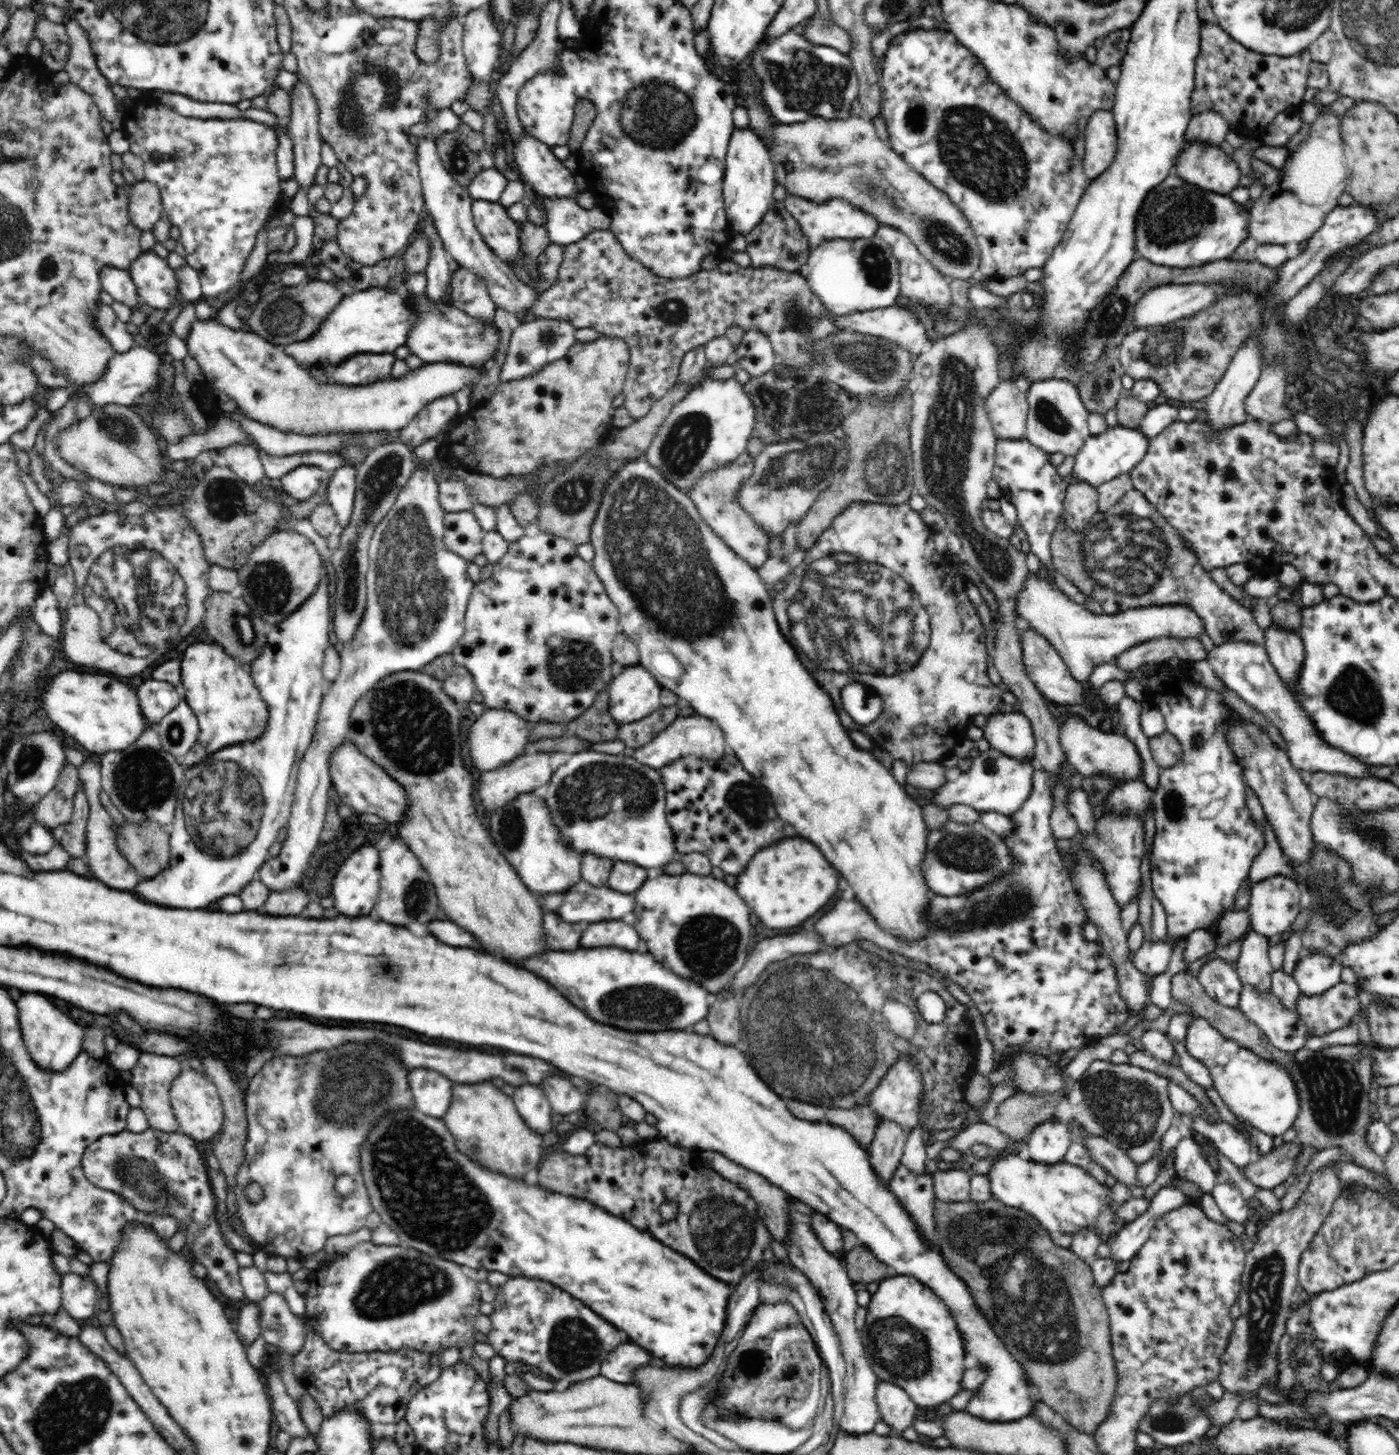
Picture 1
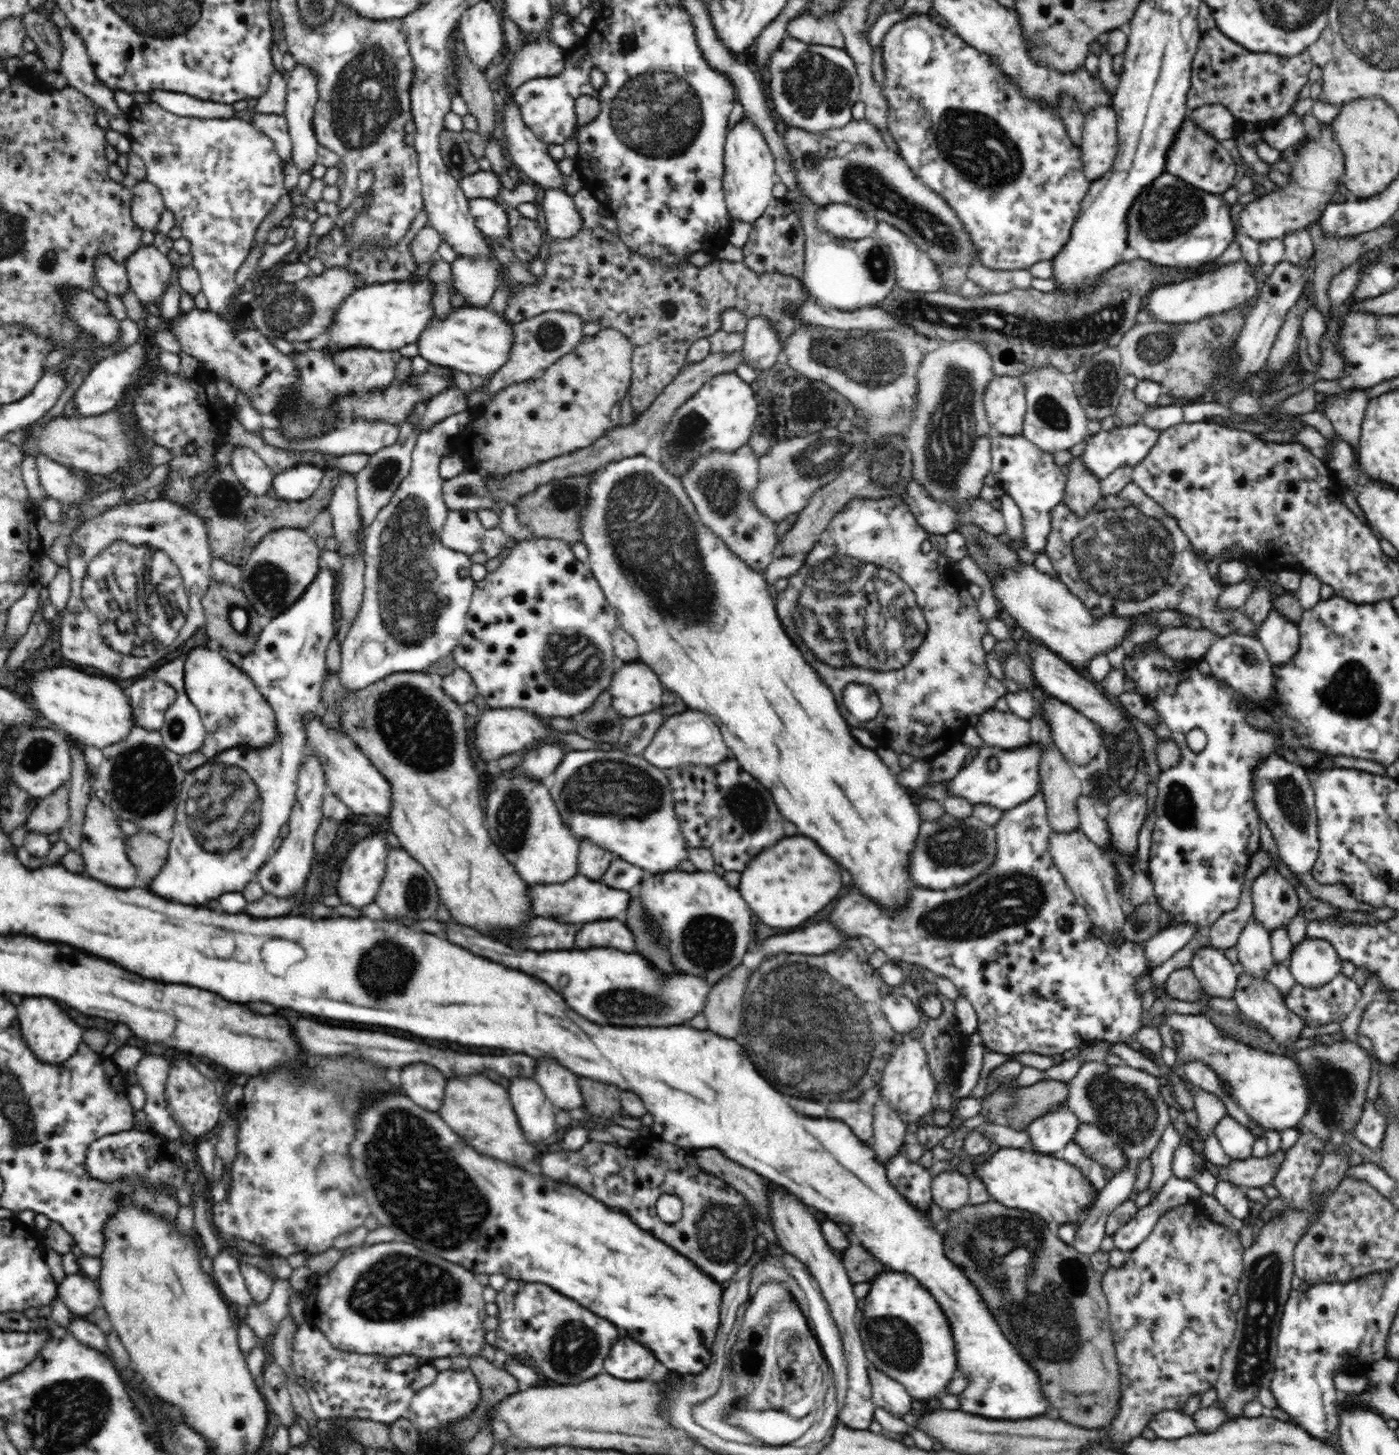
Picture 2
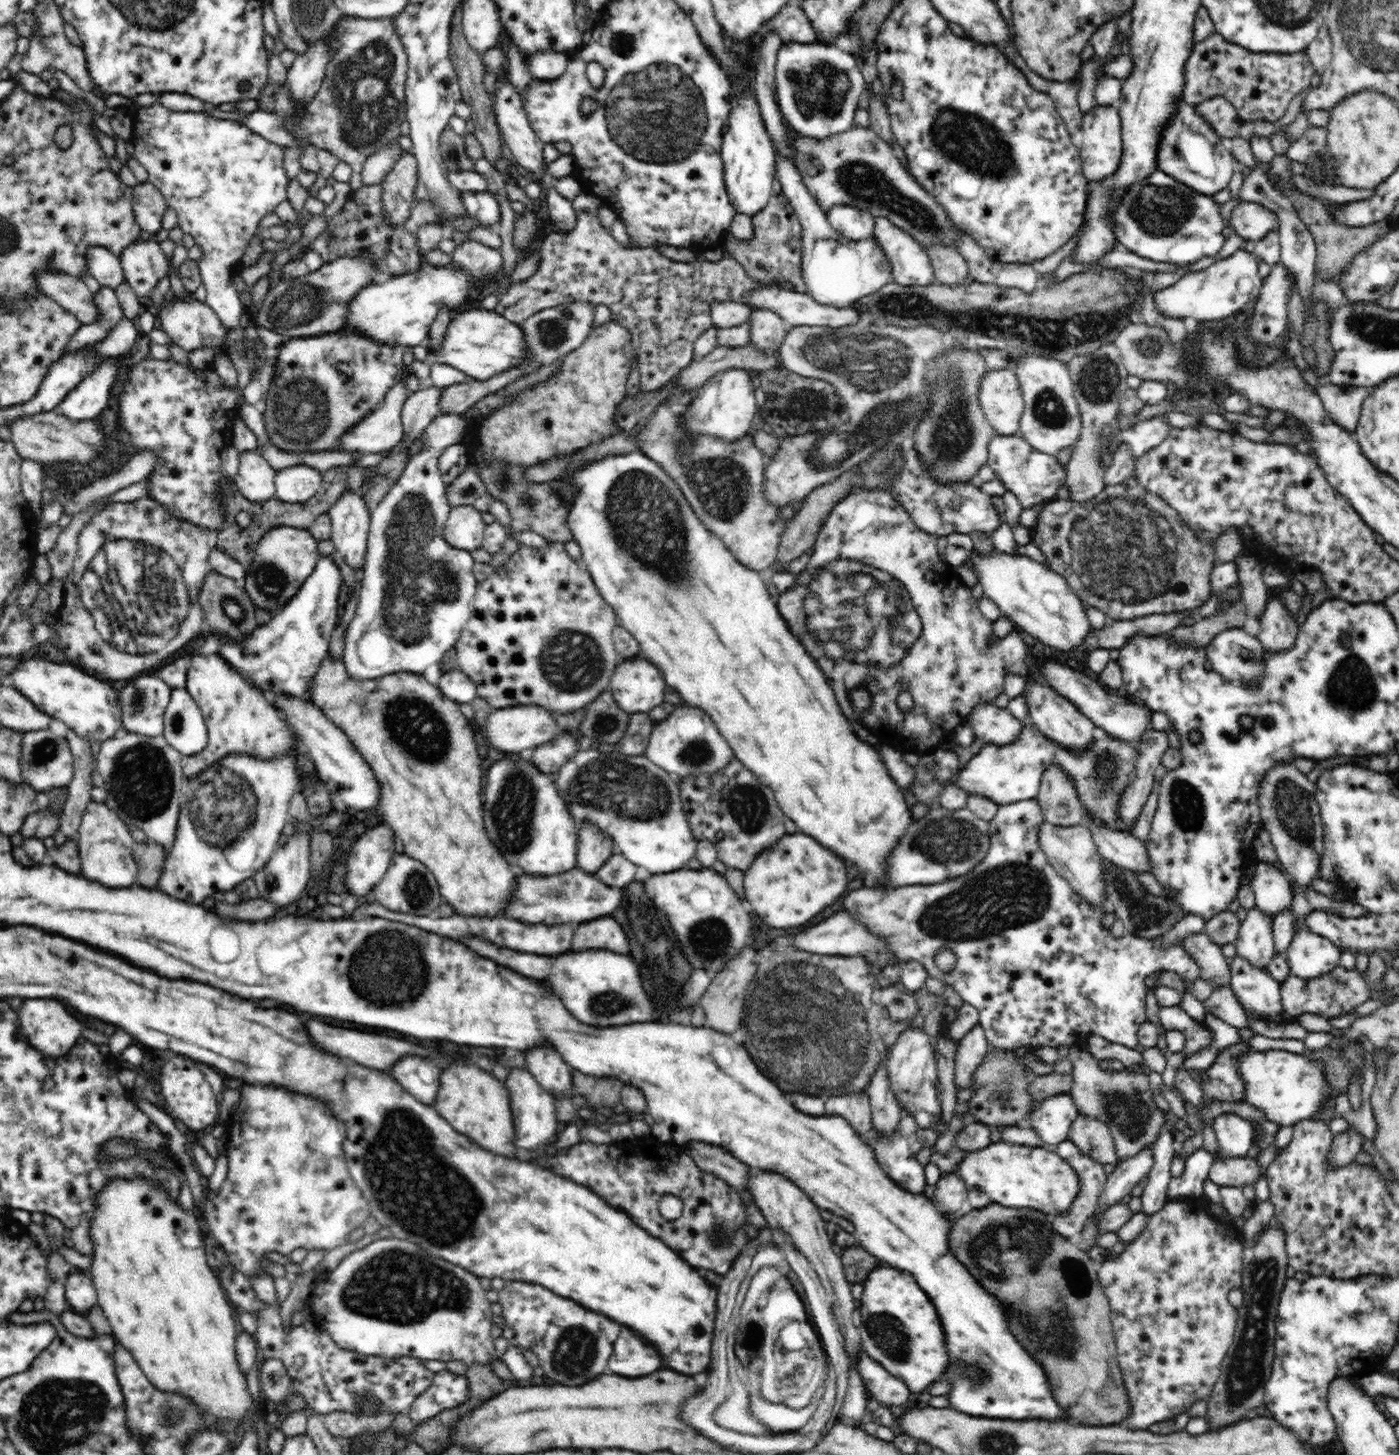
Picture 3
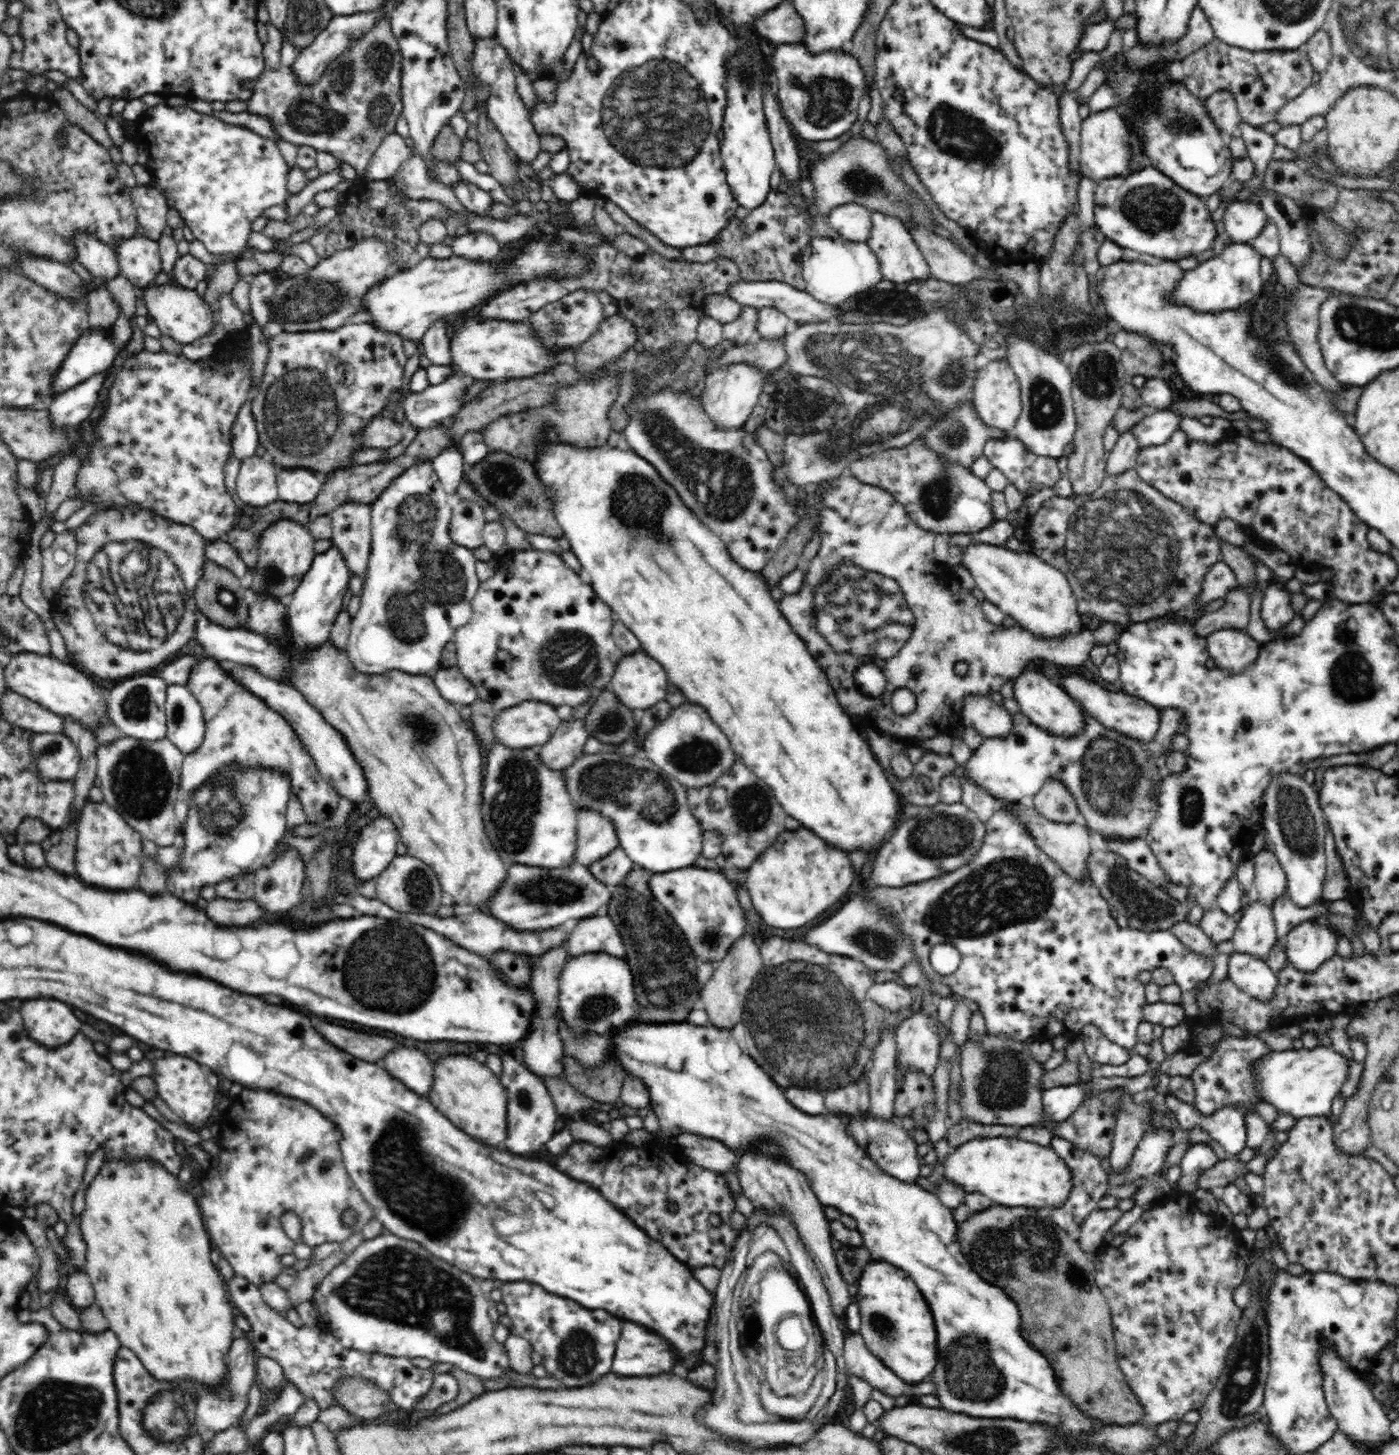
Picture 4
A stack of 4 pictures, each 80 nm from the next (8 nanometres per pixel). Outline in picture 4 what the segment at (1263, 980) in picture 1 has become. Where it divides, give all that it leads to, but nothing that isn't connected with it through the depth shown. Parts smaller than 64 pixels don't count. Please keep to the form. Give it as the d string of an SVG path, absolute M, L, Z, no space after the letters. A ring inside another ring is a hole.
M1259 900L1250 901L1243 910L1234 937L1236 953L1250 954L1264 961L1268 959L1278 938L1273 910Z

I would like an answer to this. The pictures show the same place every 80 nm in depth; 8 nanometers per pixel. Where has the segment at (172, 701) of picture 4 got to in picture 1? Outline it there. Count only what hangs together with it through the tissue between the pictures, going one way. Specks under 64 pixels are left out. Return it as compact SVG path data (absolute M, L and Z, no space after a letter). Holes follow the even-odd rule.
M181 694L180 704L172 713L152 726L159 736L162 748L181 760L198 738L199 724L192 708L188 706L185 695Z

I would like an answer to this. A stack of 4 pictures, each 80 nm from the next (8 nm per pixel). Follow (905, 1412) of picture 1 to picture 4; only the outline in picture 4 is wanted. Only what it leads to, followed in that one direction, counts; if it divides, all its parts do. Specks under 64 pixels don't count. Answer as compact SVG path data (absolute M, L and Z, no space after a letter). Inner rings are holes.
M851 1333L844 1338L843 1355L850 1375L866 1380L872 1388L896 1399L907 1395L908 1384L868 1350L860 1334Z

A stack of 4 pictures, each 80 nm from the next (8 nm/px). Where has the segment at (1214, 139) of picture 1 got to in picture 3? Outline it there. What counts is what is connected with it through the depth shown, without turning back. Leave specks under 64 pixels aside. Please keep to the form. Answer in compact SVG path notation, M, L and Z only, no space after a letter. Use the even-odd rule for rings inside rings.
M1215 97L1195 106L1197 113L1222 138L1239 136L1244 121L1239 117L1234 105L1224 97Z

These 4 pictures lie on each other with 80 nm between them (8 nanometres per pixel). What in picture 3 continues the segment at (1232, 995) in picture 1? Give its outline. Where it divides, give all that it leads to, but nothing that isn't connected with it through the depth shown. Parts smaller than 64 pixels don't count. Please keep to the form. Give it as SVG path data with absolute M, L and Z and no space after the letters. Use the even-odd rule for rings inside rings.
M1204 933L1191 935L1184 943L1184 951L1200 967L1202 979L1214 985L1214 989L1231 987L1231 964L1222 950Z

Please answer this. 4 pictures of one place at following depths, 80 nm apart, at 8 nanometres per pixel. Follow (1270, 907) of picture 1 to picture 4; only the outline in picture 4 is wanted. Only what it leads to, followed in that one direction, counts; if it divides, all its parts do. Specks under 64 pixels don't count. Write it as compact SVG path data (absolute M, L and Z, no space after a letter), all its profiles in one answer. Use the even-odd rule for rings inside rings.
M1271 845L1254 855L1254 870L1253 882L1258 891L1257 900L1272 907L1278 898L1286 895L1287 876Z

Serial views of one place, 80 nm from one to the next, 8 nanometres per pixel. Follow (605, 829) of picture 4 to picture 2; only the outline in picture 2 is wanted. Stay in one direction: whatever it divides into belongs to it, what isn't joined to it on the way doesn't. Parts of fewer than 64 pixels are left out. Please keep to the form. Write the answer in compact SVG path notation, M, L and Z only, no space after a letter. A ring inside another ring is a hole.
M587 838L579 841L578 870L586 878L602 882L602 874L615 858L611 852L596 846Z

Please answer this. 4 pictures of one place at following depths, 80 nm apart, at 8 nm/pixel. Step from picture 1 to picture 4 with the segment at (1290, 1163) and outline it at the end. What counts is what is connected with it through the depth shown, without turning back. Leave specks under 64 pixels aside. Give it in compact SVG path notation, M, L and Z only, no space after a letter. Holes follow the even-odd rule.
M1232 1158L1218 1161L1212 1168L1204 1170L1196 1178L1197 1188L1207 1190L1220 1190L1228 1185L1234 1185L1240 1176L1244 1176L1248 1171L1246 1163Z

